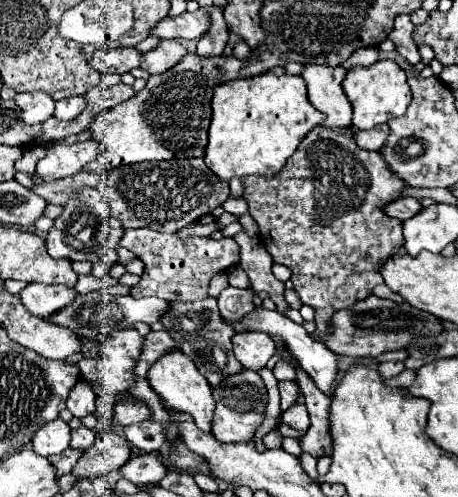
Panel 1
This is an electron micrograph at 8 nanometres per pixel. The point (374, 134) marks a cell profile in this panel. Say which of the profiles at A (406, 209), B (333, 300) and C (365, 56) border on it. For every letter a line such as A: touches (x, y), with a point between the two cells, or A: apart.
A: apart
B: touches (360, 146)
C: apart

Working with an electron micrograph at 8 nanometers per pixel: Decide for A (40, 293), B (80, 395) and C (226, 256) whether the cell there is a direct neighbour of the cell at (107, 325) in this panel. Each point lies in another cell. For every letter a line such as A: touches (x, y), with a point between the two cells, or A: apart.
A: touches (63, 307)
B: apart
C: touches (149, 296)

